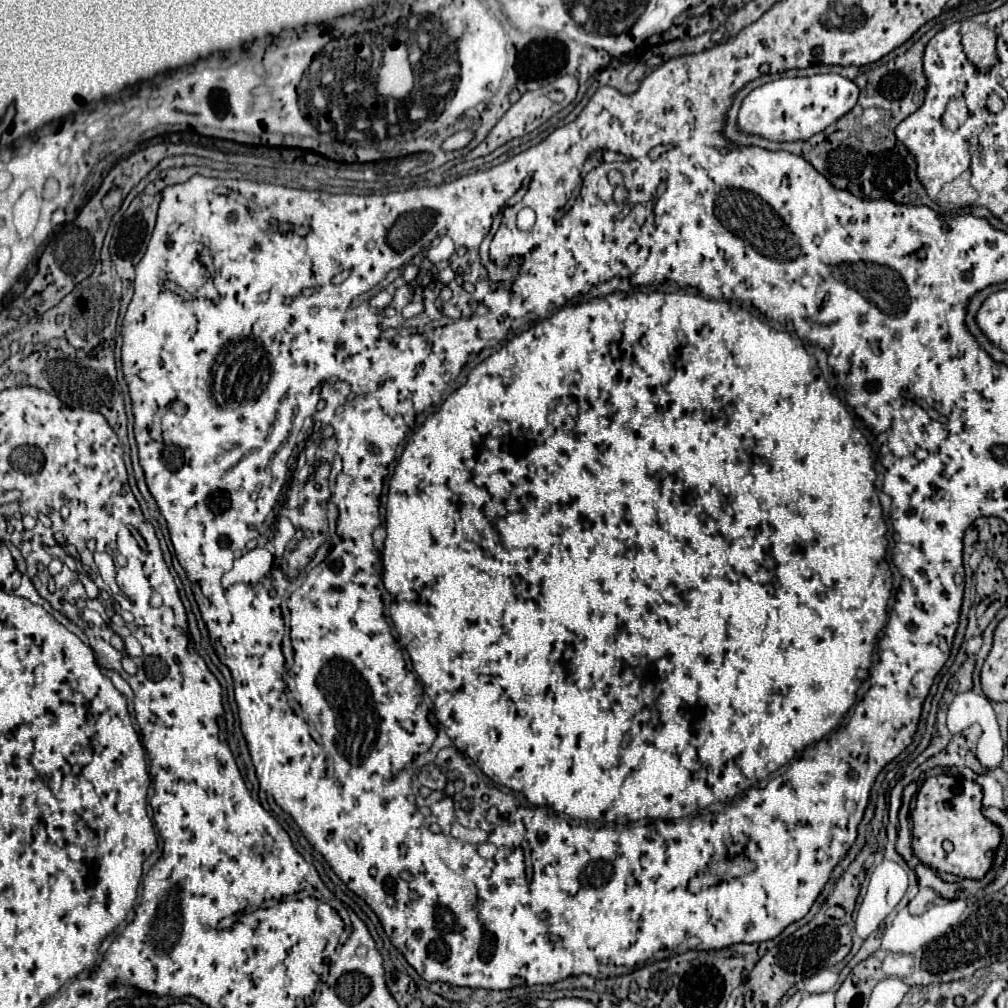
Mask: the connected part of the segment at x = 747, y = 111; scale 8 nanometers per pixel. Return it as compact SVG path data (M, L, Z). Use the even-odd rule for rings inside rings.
M821 74L811 78L779 78L771 84L753 88L737 114L737 128L743 134L759 134L773 142L803 142L847 114L859 96L855 82L839 74Z

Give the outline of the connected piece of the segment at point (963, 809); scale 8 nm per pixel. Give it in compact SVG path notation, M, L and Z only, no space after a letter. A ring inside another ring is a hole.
M947 774L929 776L917 792L917 802L911 812L911 820L913 820L913 852L925 866L933 868L935 872L947 872L947 874L955 874L959 878L971 878L971 880L983 878L991 868L993 856L1001 842L1001 830L981 814L981 786L975 780L955 778ZM943 840L953 842L953 852L947 854L943 850L941 846Z

